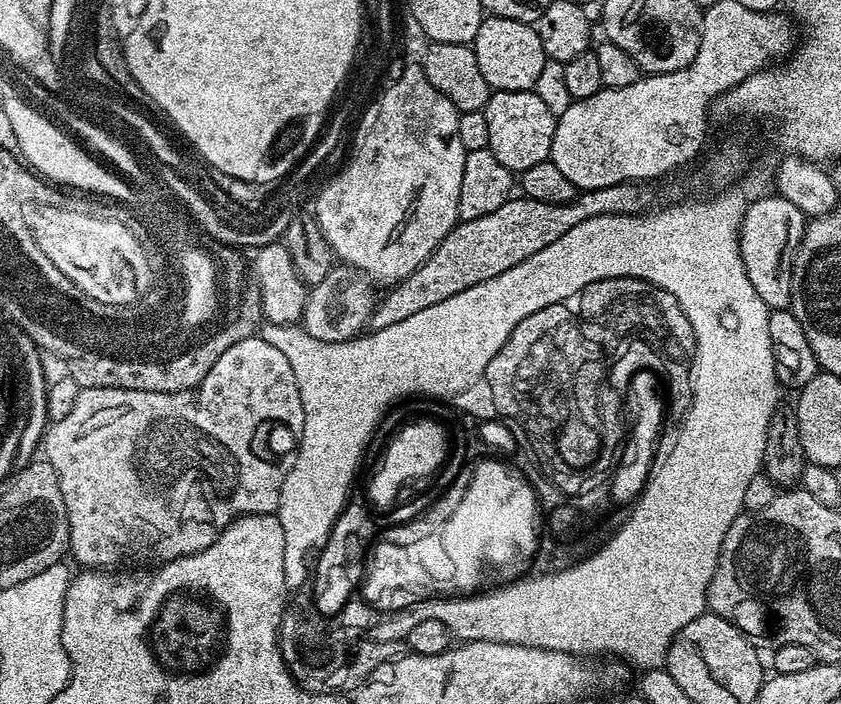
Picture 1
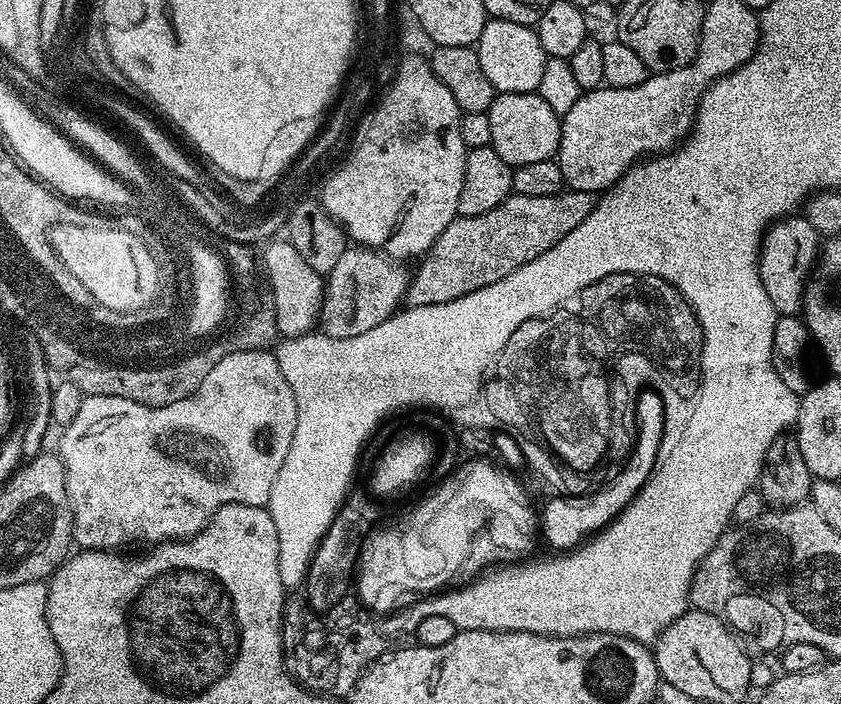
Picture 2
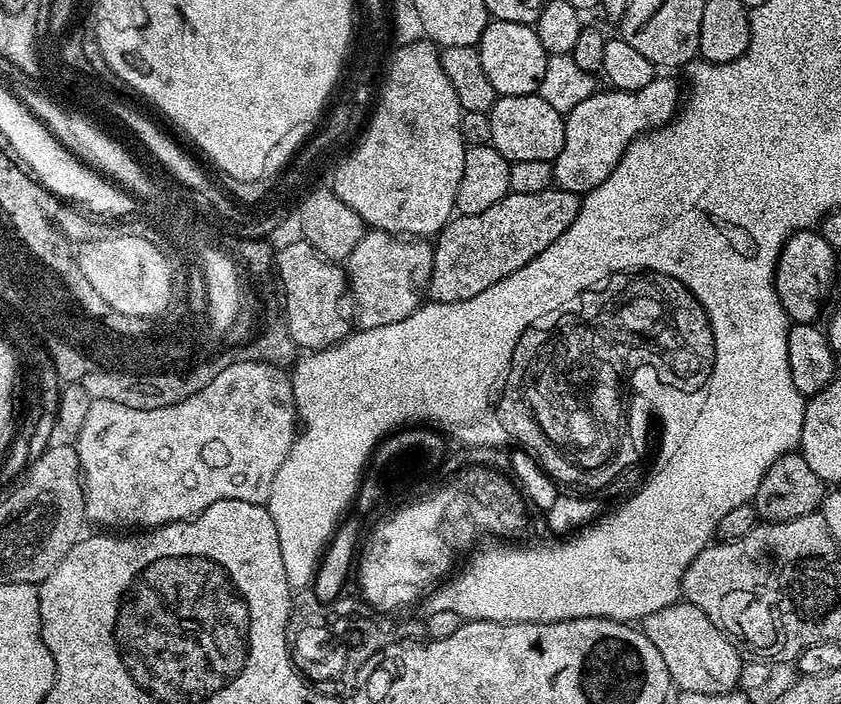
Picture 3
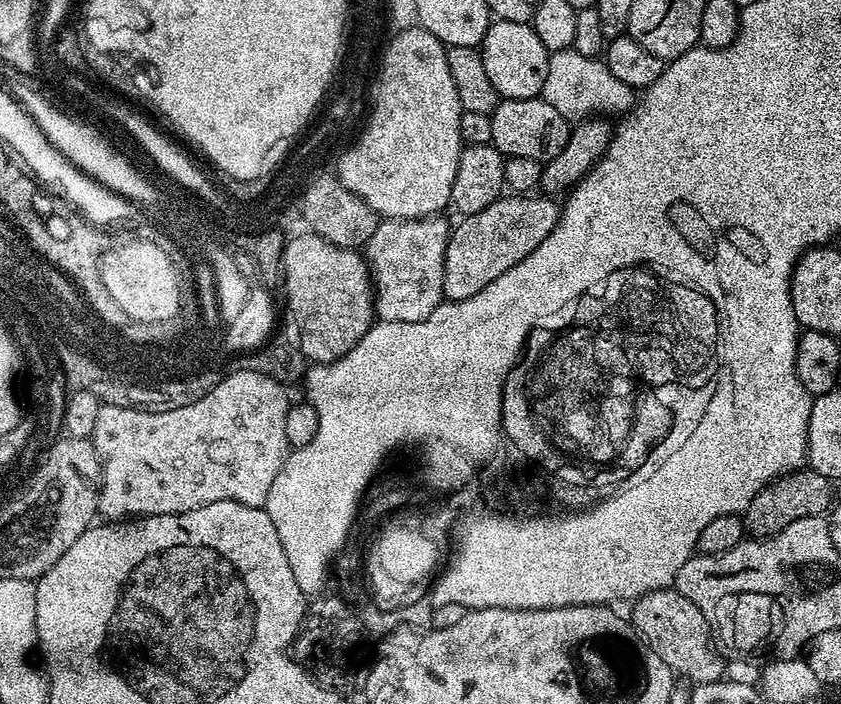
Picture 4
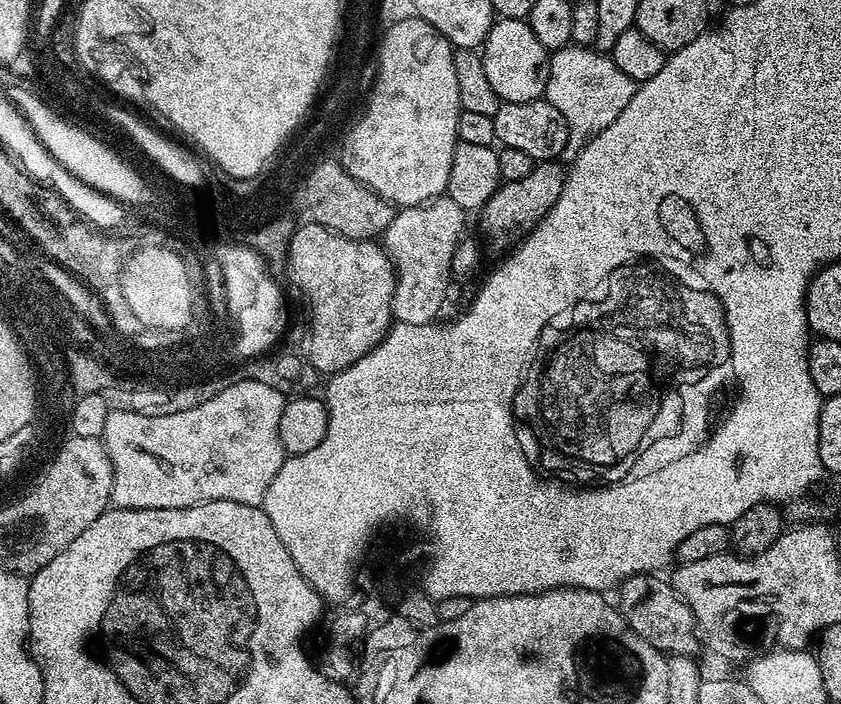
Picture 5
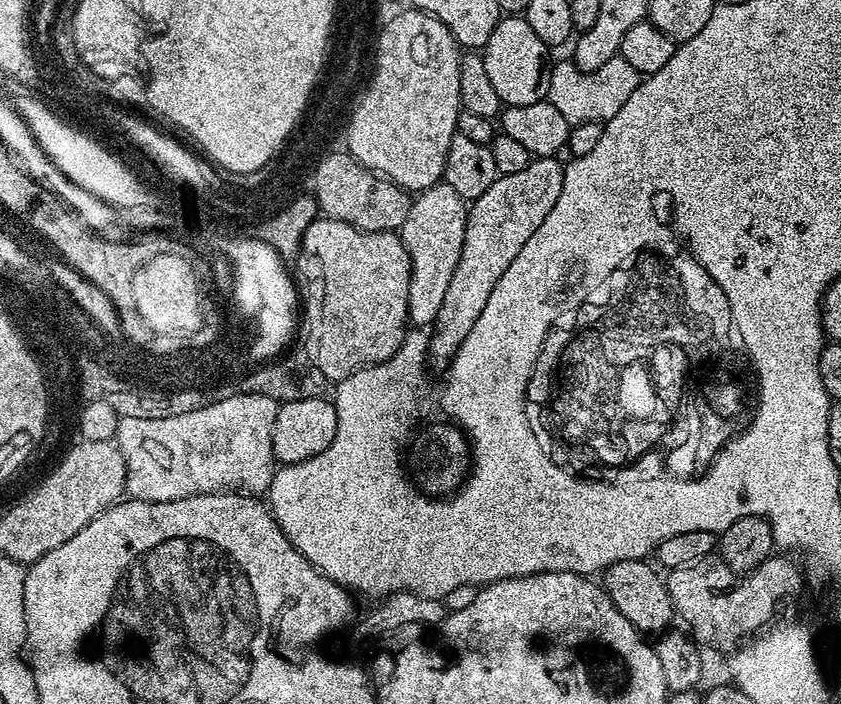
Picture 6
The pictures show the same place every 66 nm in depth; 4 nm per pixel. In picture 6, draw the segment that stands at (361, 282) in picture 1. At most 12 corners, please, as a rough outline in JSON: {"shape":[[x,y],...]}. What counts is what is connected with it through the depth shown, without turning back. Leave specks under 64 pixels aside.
{"shape":[[441,182],[398,229],[412,263],[408,319],[435,325],[469,205]]}

